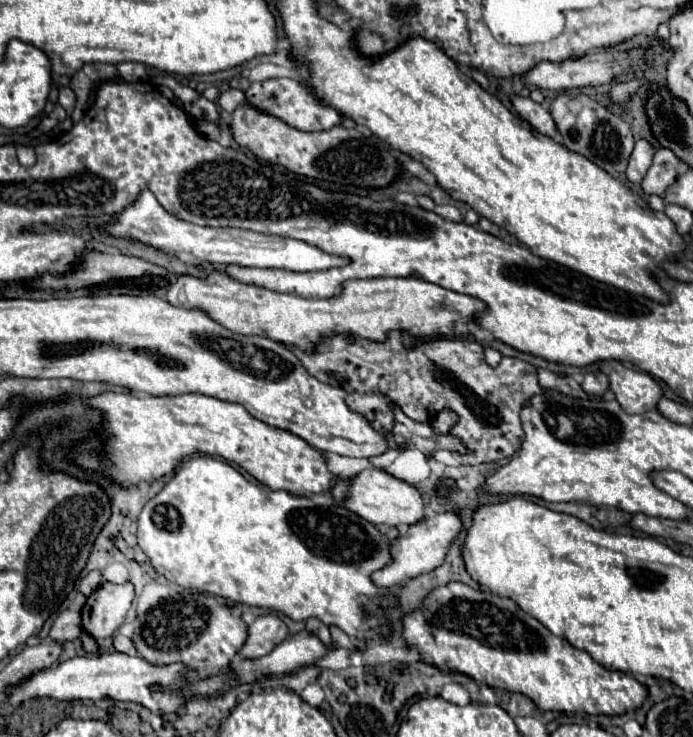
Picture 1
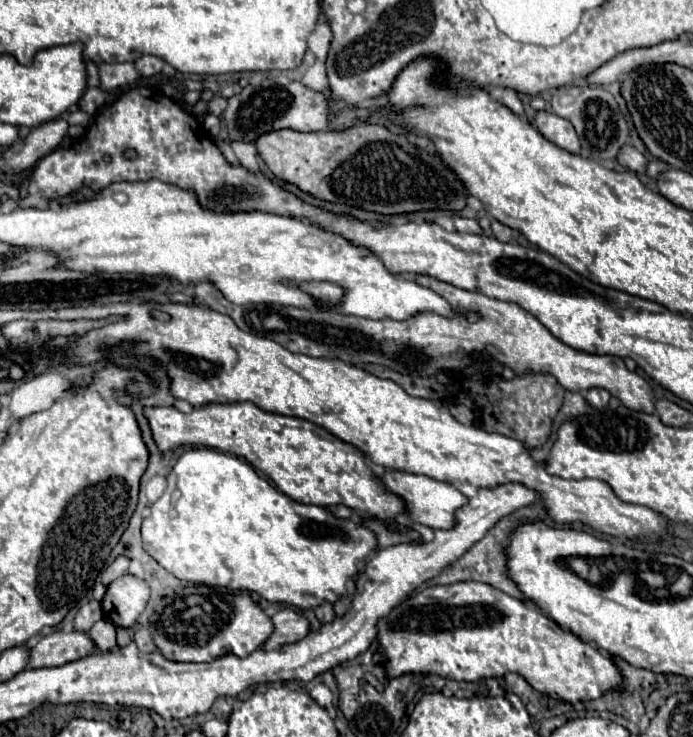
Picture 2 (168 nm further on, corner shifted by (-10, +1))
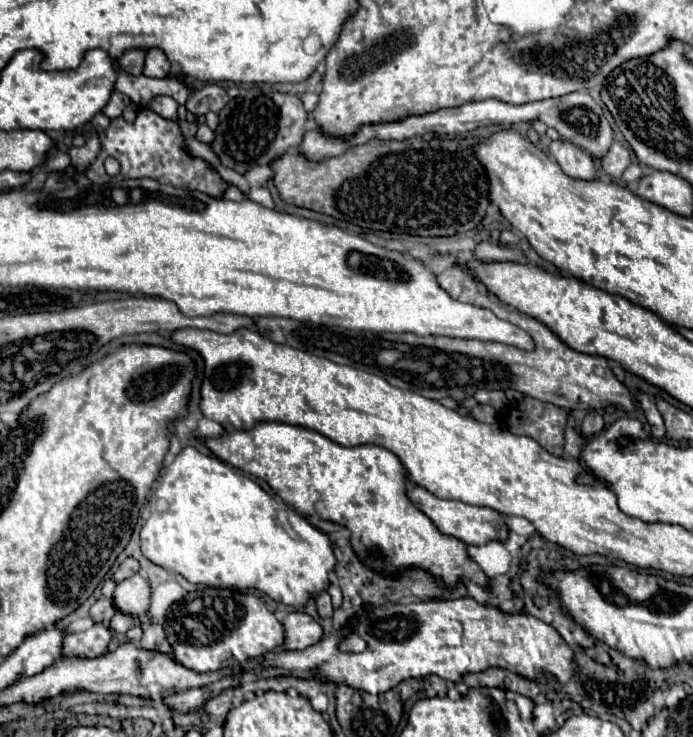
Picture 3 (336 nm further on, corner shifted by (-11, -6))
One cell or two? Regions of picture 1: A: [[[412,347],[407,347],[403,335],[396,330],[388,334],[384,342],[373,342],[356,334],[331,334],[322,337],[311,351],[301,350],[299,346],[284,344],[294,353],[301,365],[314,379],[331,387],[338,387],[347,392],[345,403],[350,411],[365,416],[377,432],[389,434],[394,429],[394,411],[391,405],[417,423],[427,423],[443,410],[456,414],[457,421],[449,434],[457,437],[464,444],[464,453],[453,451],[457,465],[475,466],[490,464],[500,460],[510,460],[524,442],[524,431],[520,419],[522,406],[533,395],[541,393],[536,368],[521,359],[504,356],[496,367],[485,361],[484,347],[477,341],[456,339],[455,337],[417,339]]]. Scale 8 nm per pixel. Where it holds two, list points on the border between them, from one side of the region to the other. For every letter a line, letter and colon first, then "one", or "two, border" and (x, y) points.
A: one

